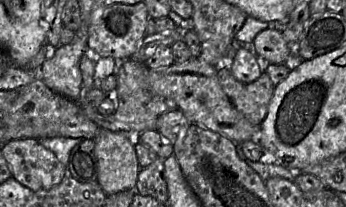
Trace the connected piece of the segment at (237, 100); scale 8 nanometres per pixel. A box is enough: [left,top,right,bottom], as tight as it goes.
[216,65,275,125]

